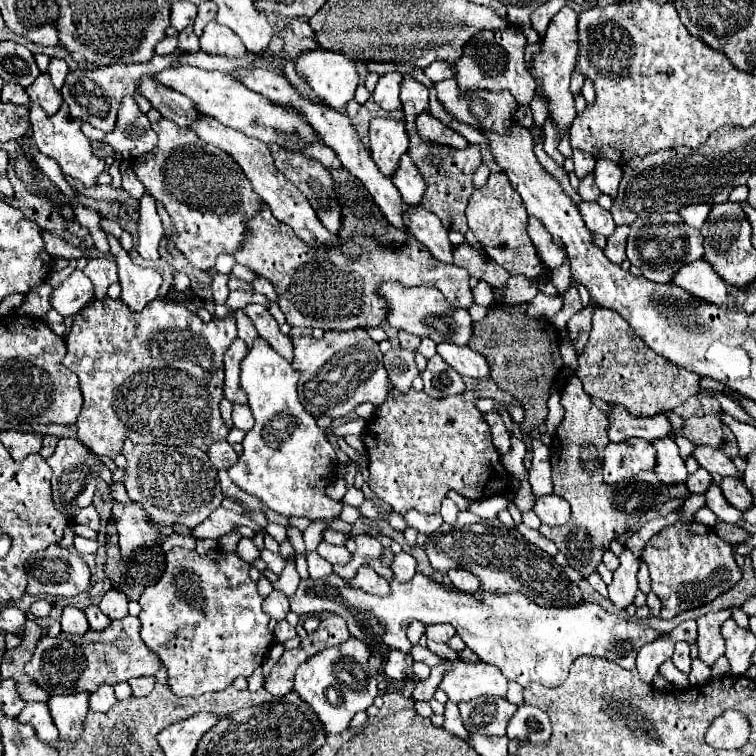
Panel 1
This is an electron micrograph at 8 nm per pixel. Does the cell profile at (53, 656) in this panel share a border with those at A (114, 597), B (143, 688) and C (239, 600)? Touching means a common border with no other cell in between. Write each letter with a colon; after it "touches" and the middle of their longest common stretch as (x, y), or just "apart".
A: touches (121, 618)
B: touches (141, 676)
C: touches (145, 644)

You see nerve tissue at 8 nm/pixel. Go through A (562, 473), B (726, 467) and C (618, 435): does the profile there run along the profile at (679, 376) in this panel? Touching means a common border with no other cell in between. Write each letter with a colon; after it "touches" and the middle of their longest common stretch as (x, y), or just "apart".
A: touches (582, 385)
B: apart
C: touches (635, 415)

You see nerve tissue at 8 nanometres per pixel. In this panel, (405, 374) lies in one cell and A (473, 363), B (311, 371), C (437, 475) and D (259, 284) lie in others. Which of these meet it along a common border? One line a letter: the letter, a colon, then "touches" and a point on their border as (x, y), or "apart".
A: apart
B: touches (387, 372)
C: touches (403, 391)
D: apart

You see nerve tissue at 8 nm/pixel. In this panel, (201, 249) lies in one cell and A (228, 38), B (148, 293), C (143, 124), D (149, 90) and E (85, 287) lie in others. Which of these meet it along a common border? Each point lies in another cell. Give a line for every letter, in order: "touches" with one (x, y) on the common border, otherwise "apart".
A: apart
B: apart
C: touches (155, 146)
D: touches (176, 123)
E: apart

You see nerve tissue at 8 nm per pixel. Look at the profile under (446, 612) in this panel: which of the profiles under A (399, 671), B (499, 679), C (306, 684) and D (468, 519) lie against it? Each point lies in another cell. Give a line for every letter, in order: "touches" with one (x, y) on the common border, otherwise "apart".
A: touches (400, 650)
B: touches (498, 668)
C: touches (360, 640)
D: touches (531, 599)

